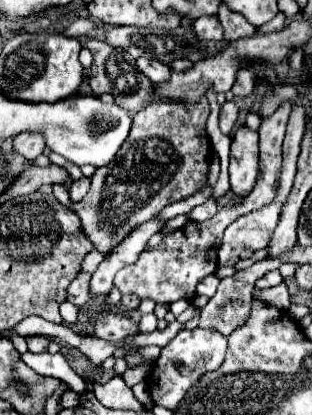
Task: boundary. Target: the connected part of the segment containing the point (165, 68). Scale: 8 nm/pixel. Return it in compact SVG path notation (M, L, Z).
M138 57L136 59L138 69L152 81L152 83L164 83L168 81L170 73L170 65L158 61L158 59L148 59L148 57Z

